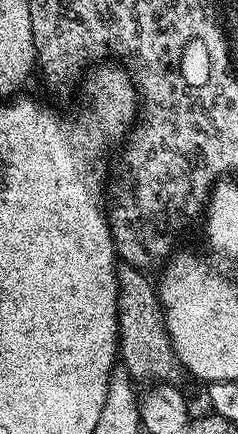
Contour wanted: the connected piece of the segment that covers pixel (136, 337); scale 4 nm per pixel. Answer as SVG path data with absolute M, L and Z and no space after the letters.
M127 265L117 266L118 277L118 323L120 325L119 362L128 371L128 378L133 381L176 381L182 375L178 357L172 348L168 330L164 324L164 312L160 309L157 288L145 272Z

